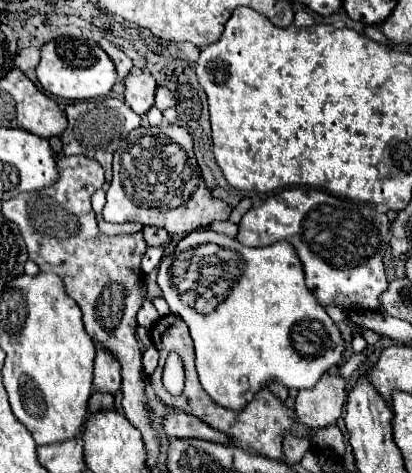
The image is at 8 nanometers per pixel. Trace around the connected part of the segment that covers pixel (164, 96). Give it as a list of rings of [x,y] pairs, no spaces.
[[[157,87],[157,95],[155,95],[155,107],[157,107],[159,111],[165,111],[165,109],[175,106],[176,103],[177,100],[175,95],[173,95],[169,89],[165,89],[165,87]]]

